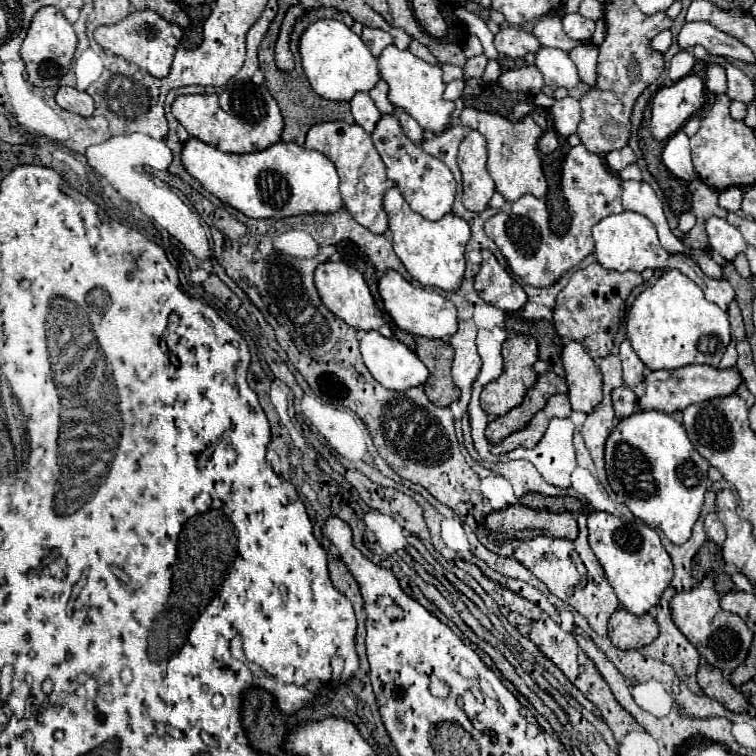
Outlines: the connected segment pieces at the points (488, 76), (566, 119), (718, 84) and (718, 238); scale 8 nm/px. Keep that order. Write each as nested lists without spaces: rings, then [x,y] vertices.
[[[491,60],[491,62],[487,64],[487,68],[485,68],[485,74],[483,74],[481,78],[483,78],[485,84],[491,84],[491,82],[495,82],[495,80],[499,78],[499,74],[501,74],[499,62],[497,62],[497,60]]]
[[[561,98],[553,104],[551,108],[553,114],[553,122],[555,122],[555,130],[561,136],[571,136],[577,130],[577,124],[581,120],[581,106],[577,98]]]
[[[707,62],[707,80],[705,86],[713,94],[721,94],[727,90],[727,74],[723,72],[723,66],[717,62]]]
[[[711,216],[707,220],[707,236],[709,236],[709,246],[719,252],[725,260],[733,260],[739,252],[747,248],[747,242],[743,234],[731,226],[725,218]]]

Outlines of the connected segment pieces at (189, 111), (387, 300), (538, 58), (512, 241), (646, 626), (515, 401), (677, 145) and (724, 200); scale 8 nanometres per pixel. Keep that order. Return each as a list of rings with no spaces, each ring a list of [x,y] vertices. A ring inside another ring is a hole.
[[[235,82],[233,88],[221,94],[179,96],[173,102],[173,116],[193,138],[233,154],[265,150],[277,144],[283,132],[283,116],[275,98],[265,86],[255,86],[253,82]]]
[[[389,270],[385,278],[379,280],[379,294],[383,298],[385,310],[391,314],[393,322],[401,328],[407,330],[413,336],[425,336],[425,338],[449,338],[457,332],[457,310],[455,304],[443,296],[439,296],[431,288],[423,286],[413,286],[407,282],[401,274]]]
[[[539,48],[535,52],[535,66],[541,70],[545,84],[551,88],[573,88],[579,84],[579,74],[567,52],[559,48]]]
[[[583,144],[569,150],[563,164],[561,184],[571,214],[571,228],[567,234],[555,236],[549,230],[549,226],[535,226],[535,218],[527,216],[527,196],[521,196],[511,206],[509,212],[499,212],[485,222],[487,236],[501,248],[511,270],[531,286],[543,288],[555,284],[563,276],[563,272],[567,272],[579,260],[583,260],[593,252],[593,240],[591,240],[593,224],[603,220],[605,214],[623,212],[619,180],[607,174],[603,158],[587,152]],[[535,228],[541,232],[541,236],[535,236]]]
[[[619,608],[609,620],[609,638],[619,650],[639,650],[659,636],[657,622],[649,616],[635,616]]]
[[[511,336],[509,340],[505,340],[503,344],[503,360],[505,360],[505,368],[503,374],[487,384],[483,388],[481,394],[481,406],[489,416],[505,416],[511,408],[519,406],[523,402],[523,398],[527,396],[527,392],[535,386],[537,380],[537,372],[533,370],[533,364],[539,360],[539,344],[533,336]]]
[[[679,130],[667,138],[667,144],[663,150],[663,164],[667,166],[669,172],[673,172],[681,180],[691,182],[697,178],[697,172],[691,164],[689,136],[683,130]]]
[[[727,188],[719,194],[719,206],[731,212],[737,212],[743,202],[743,188]]]

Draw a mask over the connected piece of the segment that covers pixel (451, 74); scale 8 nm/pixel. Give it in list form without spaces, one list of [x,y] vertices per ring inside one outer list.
[[[439,64],[439,66],[441,66],[441,70],[443,70],[443,80],[445,80],[445,84],[463,78],[463,68],[459,68],[459,66],[455,66],[455,64]]]

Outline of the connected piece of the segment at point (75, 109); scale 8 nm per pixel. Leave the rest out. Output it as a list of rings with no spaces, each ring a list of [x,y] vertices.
[[[61,86],[55,94],[55,102],[63,108],[63,110],[69,110],[73,114],[79,114],[79,116],[91,116],[93,110],[95,110],[95,104],[93,104],[93,98],[87,94],[87,92],[79,92],[75,88],[67,88],[67,86]]]

